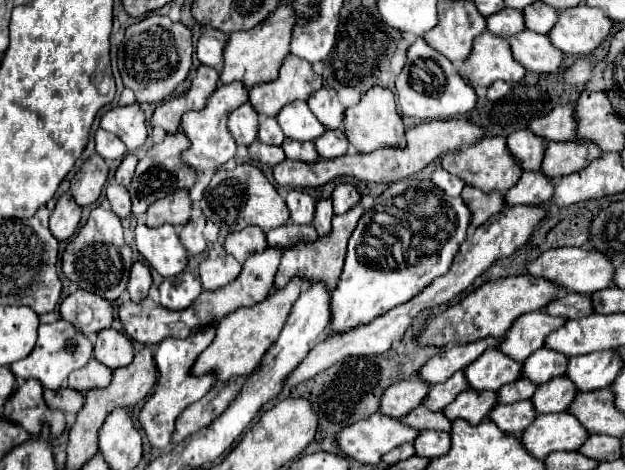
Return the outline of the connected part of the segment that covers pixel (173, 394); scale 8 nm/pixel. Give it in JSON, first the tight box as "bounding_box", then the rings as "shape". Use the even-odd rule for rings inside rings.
{"bounding_box":[138,325,216,451],"shape":[[[210,325],[210,327],[198,329],[194,335],[190,335],[190,339],[164,339],[158,345],[158,349],[154,353],[154,361],[156,361],[156,367],[160,371],[160,379],[154,387],[154,393],[148,397],[148,401],[144,403],[144,407],[140,411],[140,417],[138,417],[138,421],[144,427],[152,447],[158,447],[162,451],[166,447],[170,447],[170,435],[174,431],[176,417],[188,405],[202,399],[210,391],[210,387],[214,385],[214,381],[216,381],[214,373],[206,373],[206,375],[200,375],[200,377],[192,375],[192,367],[194,367],[198,355],[212,343],[214,333],[216,333],[216,327]]]}

